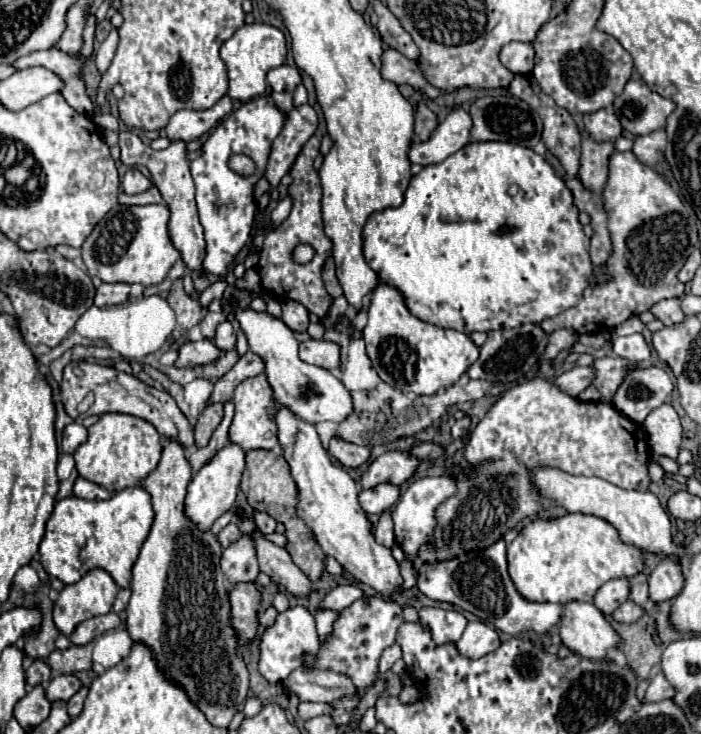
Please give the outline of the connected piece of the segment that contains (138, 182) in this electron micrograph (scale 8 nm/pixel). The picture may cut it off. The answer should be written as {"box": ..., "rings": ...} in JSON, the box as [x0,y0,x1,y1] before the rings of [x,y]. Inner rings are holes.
{"box":[122,168,154,194],"rings":[[[136,168],[134,170],[128,170],[124,174],[124,178],[122,178],[122,188],[124,188],[126,194],[142,194],[142,192],[150,190],[152,186],[154,184],[142,172],[138,172]]]}

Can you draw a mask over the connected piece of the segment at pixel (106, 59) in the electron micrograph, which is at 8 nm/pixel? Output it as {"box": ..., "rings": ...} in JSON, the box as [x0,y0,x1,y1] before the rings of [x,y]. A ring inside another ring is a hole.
{"box":[96,28,118,72],"rings":[[[112,28],[108,38],[96,50],[96,66],[100,72],[104,72],[110,66],[116,48],[118,48],[118,28]]]}

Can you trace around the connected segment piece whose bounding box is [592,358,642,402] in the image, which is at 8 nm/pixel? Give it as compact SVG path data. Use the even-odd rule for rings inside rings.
M600 358L600 360L594 360L594 370L596 370L596 378L594 378L594 386L602 392L602 402L610 402L612 398L614 398L614 394L616 394L616 390L618 390L618 386L622 384L622 378L626 378L626 374L630 372L630 370L636 370L638 366L642 366L642 364L638 364L638 362L630 362L630 360L626 360L626 358Z

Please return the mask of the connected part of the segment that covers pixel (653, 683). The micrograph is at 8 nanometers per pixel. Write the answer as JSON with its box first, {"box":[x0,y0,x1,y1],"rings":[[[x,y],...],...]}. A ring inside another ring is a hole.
{"box":[646,672,674,702],"rings":[[[658,672],[650,680],[650,686],[646,690],[646,702],[660,702],[660,700],[666,700],[672,696],[674,696],[674,686],[670,686],[670,682],[666,682],[666,676],[662,672]]]}

